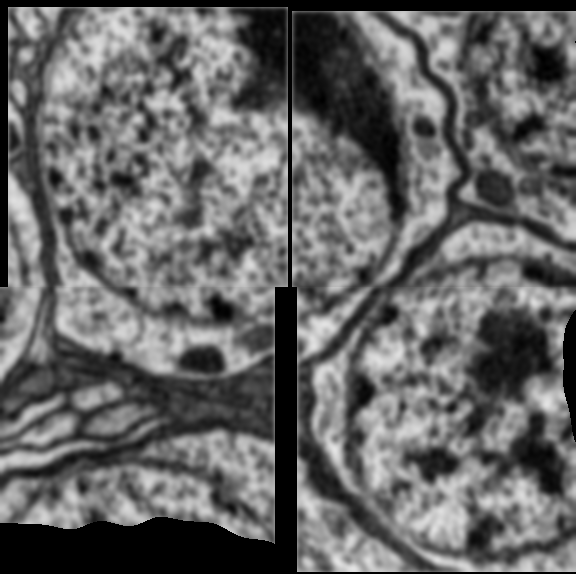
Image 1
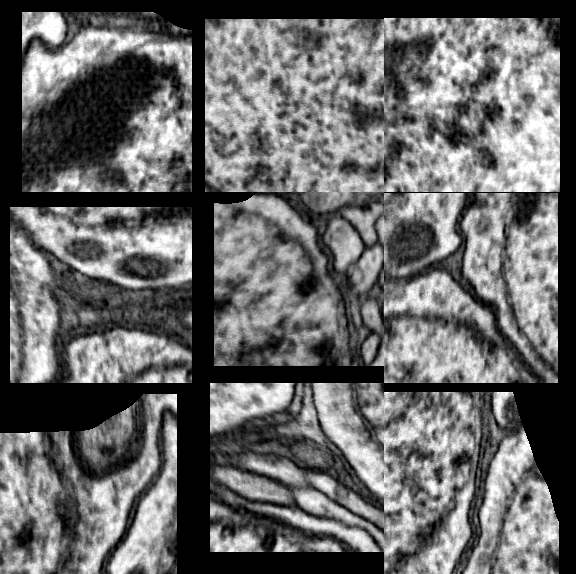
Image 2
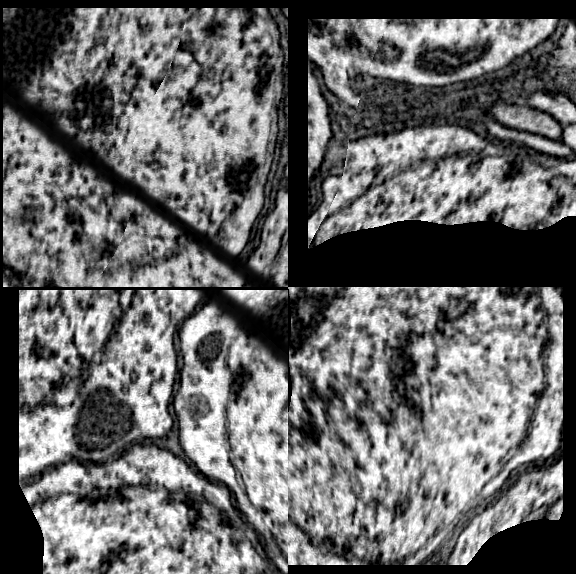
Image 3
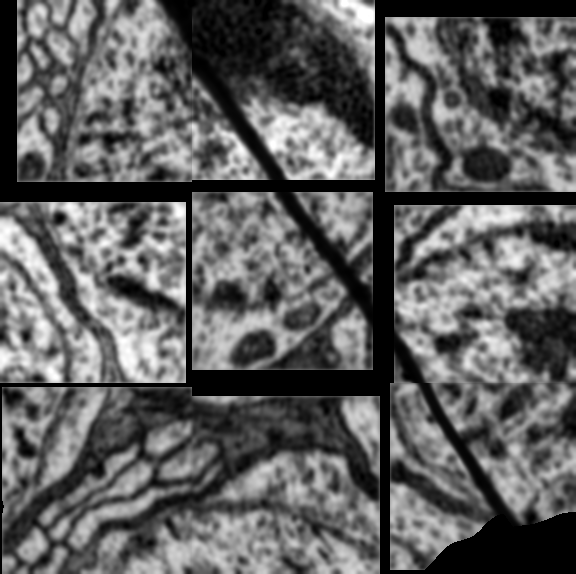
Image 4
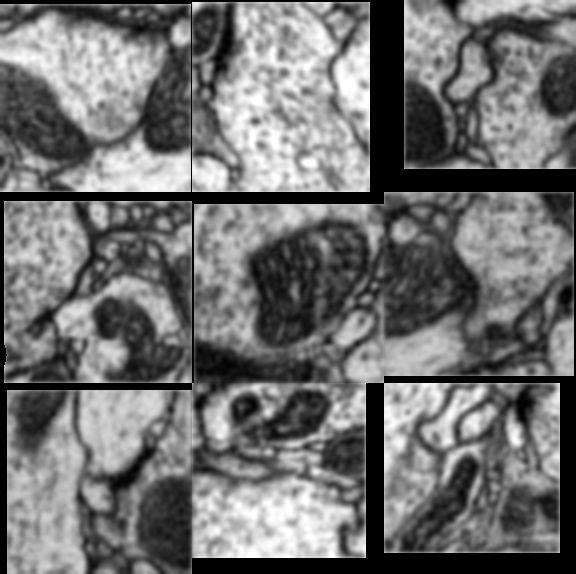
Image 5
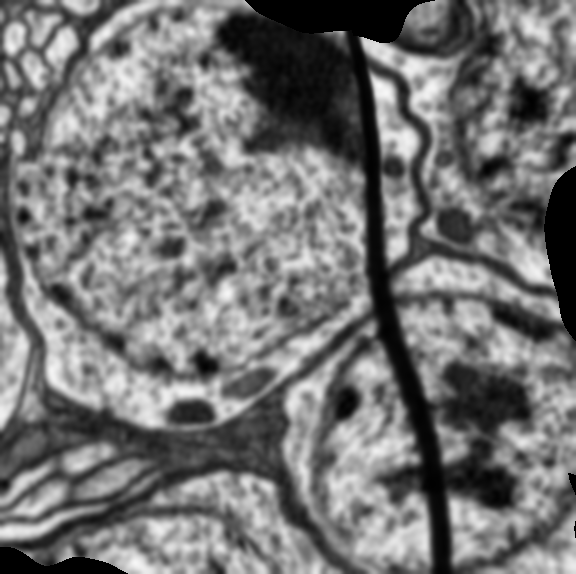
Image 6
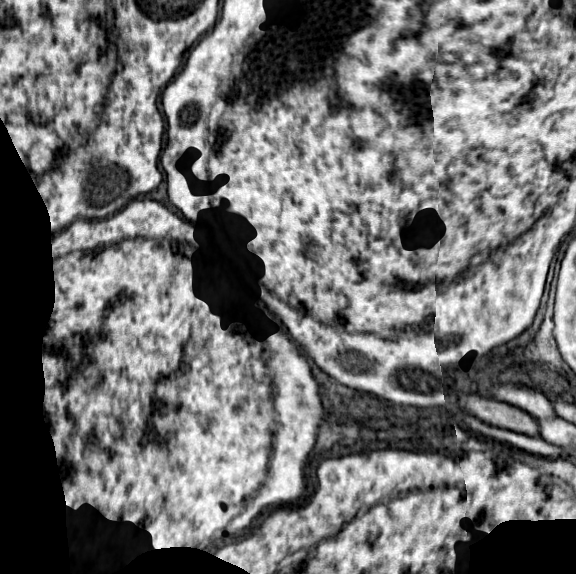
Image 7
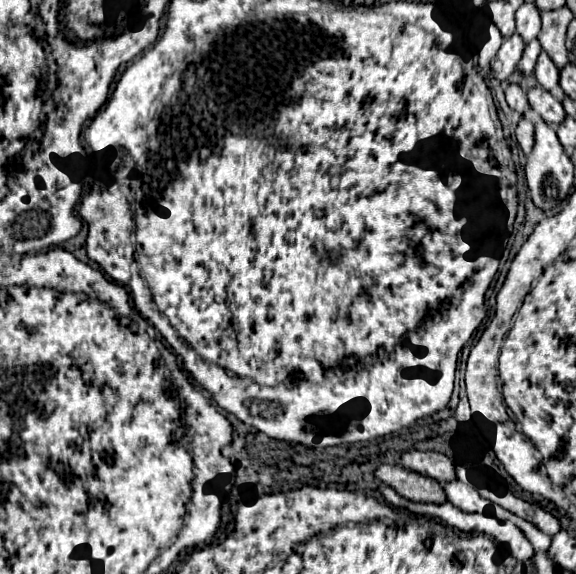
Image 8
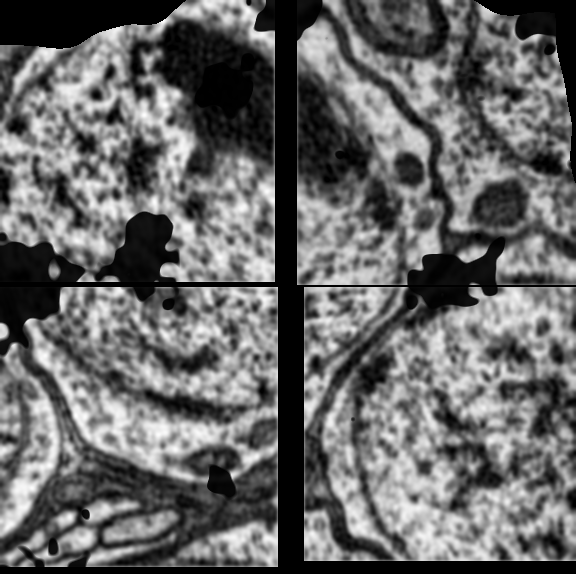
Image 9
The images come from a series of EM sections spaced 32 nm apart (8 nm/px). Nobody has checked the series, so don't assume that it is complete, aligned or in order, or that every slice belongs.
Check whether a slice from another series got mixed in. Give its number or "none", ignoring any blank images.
5

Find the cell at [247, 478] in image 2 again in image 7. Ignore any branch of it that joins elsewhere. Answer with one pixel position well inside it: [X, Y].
[493, 412]

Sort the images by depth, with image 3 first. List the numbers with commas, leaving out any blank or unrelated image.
3, 7, 9, 2, 8, 4, 6, 1

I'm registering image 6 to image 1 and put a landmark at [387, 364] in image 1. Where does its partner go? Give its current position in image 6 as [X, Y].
[383, 374]

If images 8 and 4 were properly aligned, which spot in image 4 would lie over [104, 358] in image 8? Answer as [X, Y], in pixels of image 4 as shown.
[443, 310]

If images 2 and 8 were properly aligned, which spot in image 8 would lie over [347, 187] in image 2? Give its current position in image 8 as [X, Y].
[309, 341]

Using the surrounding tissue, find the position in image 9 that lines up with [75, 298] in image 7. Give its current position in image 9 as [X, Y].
[560, 339]

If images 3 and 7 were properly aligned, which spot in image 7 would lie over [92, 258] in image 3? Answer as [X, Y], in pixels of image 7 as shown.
[382, 294]

